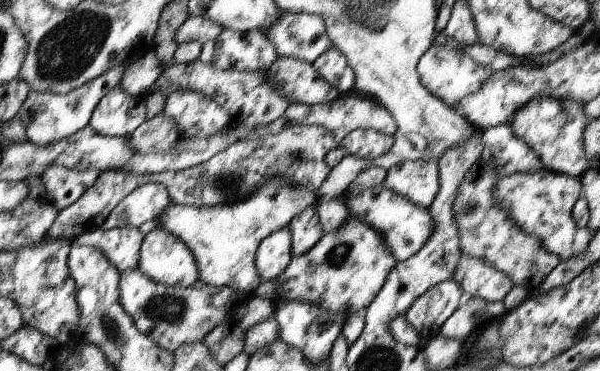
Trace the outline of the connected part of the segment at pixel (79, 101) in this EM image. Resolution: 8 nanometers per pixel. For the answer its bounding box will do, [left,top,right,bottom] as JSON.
[17,66,125,146]

